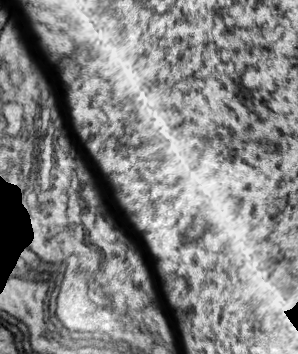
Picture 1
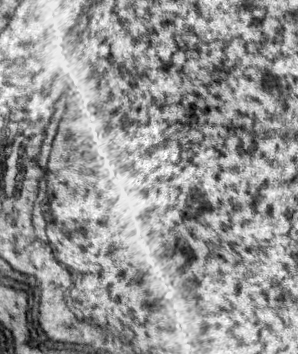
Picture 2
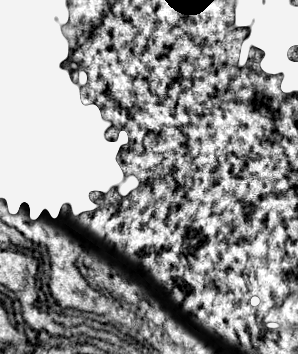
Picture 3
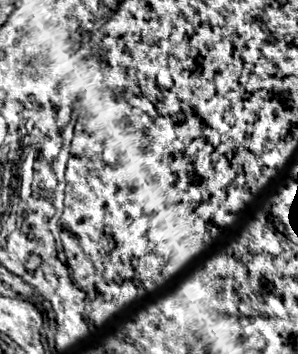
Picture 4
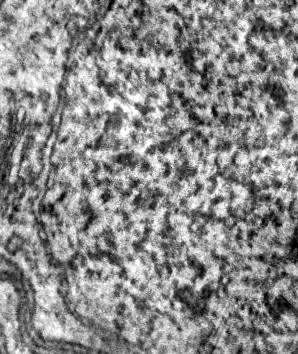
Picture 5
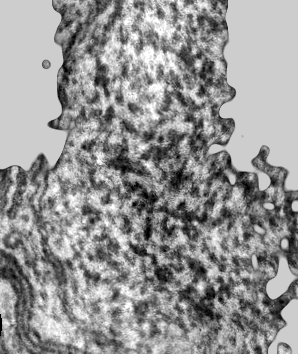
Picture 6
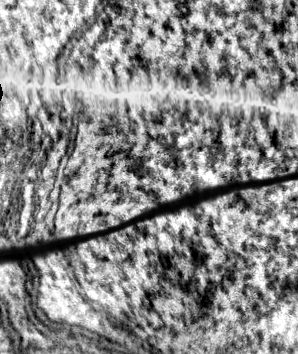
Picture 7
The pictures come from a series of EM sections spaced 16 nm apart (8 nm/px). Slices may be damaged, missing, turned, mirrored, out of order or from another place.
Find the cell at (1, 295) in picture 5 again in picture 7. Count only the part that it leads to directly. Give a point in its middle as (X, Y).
(3, 273)

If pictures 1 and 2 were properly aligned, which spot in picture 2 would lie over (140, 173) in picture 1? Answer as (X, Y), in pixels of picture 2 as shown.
(150, 150)

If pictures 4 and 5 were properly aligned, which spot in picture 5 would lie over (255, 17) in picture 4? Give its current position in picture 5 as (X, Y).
(243, 7)

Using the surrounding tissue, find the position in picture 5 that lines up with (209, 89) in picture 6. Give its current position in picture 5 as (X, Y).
(210, 89)

